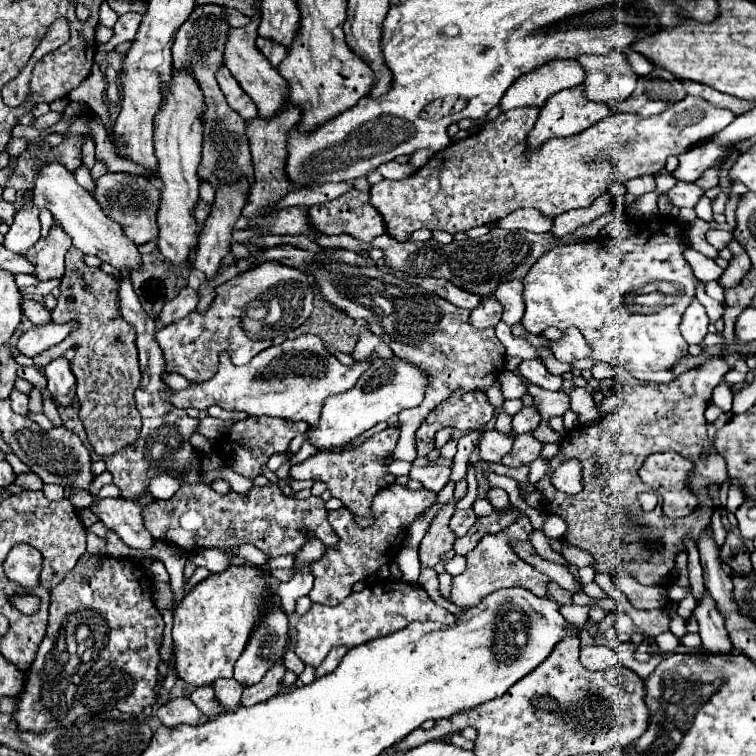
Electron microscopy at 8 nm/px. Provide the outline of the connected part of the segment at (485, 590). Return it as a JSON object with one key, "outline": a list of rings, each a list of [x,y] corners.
{"outline":[[[521,516],[513,526],[501,530],[499,534],[493,536],[485,536],[479,546],[467,554],[467,568],[465,572],[461,572],[459,576],[453,576],[451,588],[451,602],[455,606],[459,606],[461,610],[469,610],[473,606],[477,606],[485,596],[489,596],[495,590],[501,588],[511,588],[511,586],[519,586],[525,590],[531,590],[537,596],[547,596],[547,576],[539,574],[537,570],[533,570],[531,566],[527,566],[527,562],[523,562],[509,546],[511,538],[523,538],[527,540],[531,534],[531,524],[527,516]]]}

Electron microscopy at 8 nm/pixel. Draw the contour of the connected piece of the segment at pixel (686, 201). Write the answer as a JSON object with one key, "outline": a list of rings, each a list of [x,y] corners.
{"outline":[[[677,182],[677,186],[667,192],[667,196],[671,198],[671,204],[677,206],[677,208],[683,208],[683,206],[691,206],[693,208],[699,202],[699,198],[703,196],[703,190],[697,184]]]}

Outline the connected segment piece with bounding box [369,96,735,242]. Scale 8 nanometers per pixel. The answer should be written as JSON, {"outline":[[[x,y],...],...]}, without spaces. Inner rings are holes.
{"outline":[[[685,96],[657,116],[641,118],[637,114],[611,114],[575,136],[551,138],[535,152],[529,152],[527,134],[537,122],[537,116],[537,106],[523,106],[501,112],[495,120],[485,122],[481,130],[477,130],[469,138],[455,142],[441,152],[435,152],[433,158],[409,178],[381,180],[379,184],[373,184],[369,192],[369,204],[383,216],[387,234],[391,234],[391,238],[397,242],[407,242],[409,236],[419,228],[445,230],[449,234],[455,234],[461,230],[497,222],[519,208],[535,208],[547,218],[555,218],[573,208],[587,208],[611,184],[625,184],[627,180],[637,176],[657,174],[665,168],[665,160],[669,156],[679,156],[699,140],[705,140],[723,130],[723,126],[727,126],[735,118],[729,110],[715,108],[695,96]]]}

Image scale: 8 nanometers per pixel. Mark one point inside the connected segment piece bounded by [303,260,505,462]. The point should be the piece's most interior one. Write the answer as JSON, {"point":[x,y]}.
{"point":[422,328]}

